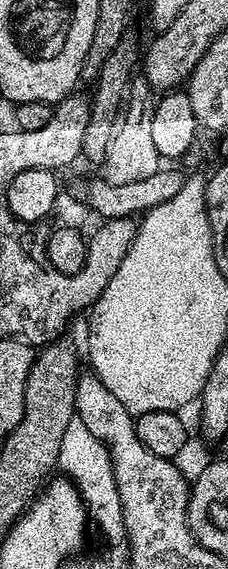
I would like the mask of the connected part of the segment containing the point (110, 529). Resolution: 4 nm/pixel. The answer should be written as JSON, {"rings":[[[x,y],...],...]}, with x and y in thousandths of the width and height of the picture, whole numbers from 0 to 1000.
{"rings":[[[342,735],[316,736],[272,766],[272,789],[254,821],[311,847],[351,858],[351,872],[368,875],[368,888],[386,910],[491,954],[539,956],[553,942],[544,937],[544,910],[535,909],[535,880],[518,873],[518,852],[500,845],[491,805],[465,782]]]}

